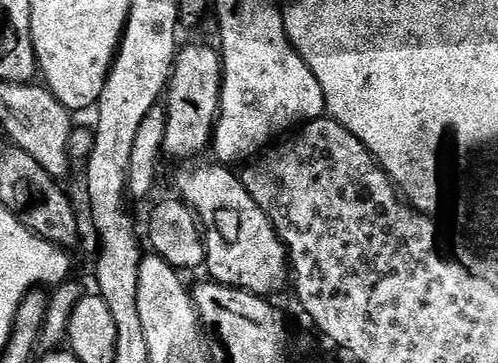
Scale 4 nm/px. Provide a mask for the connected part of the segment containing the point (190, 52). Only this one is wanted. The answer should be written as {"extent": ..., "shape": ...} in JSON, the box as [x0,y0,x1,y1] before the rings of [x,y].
{"extent":[162,46,222,158],"shape":[[[186,46],[179,49],[174,60],[174,71],[166,87],[166,135],[162,153],[170,158],[194,158],[211,145],[214,123],[220,113],[222,95],[222,59],[219,51],[210,46]]]}

